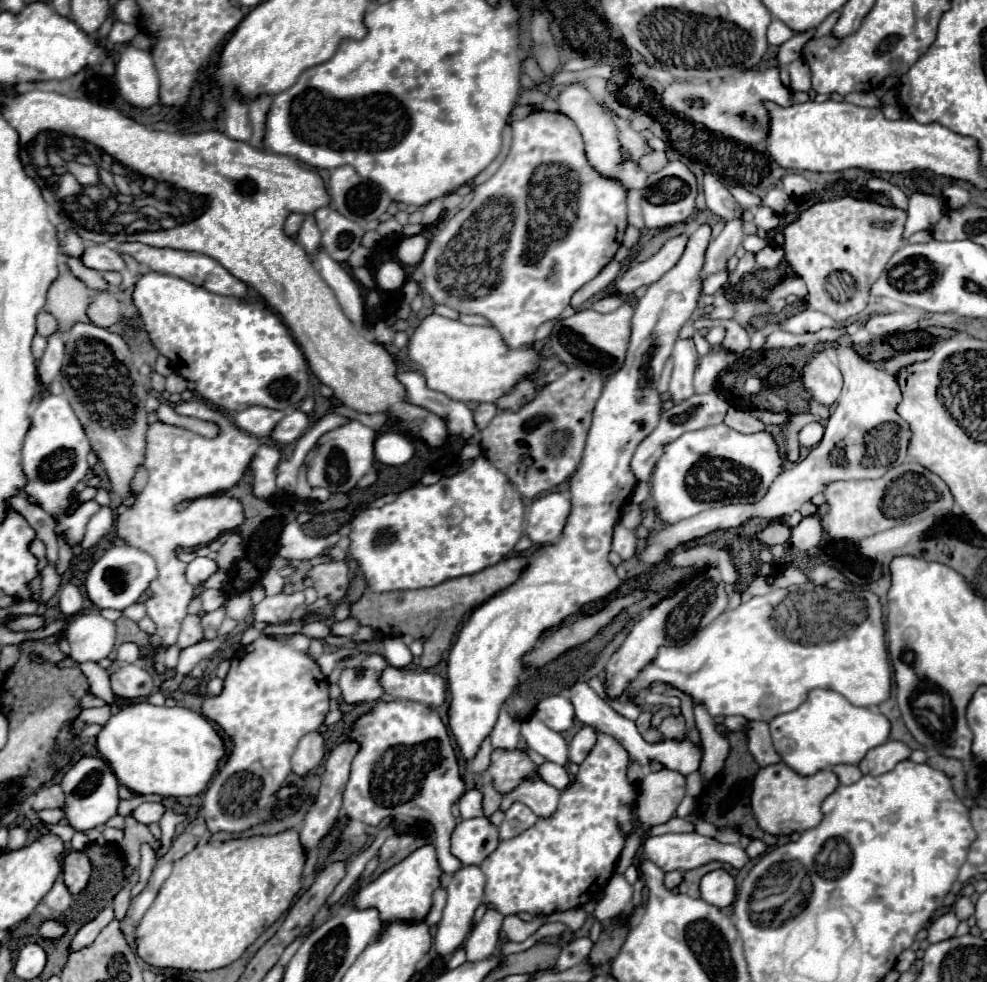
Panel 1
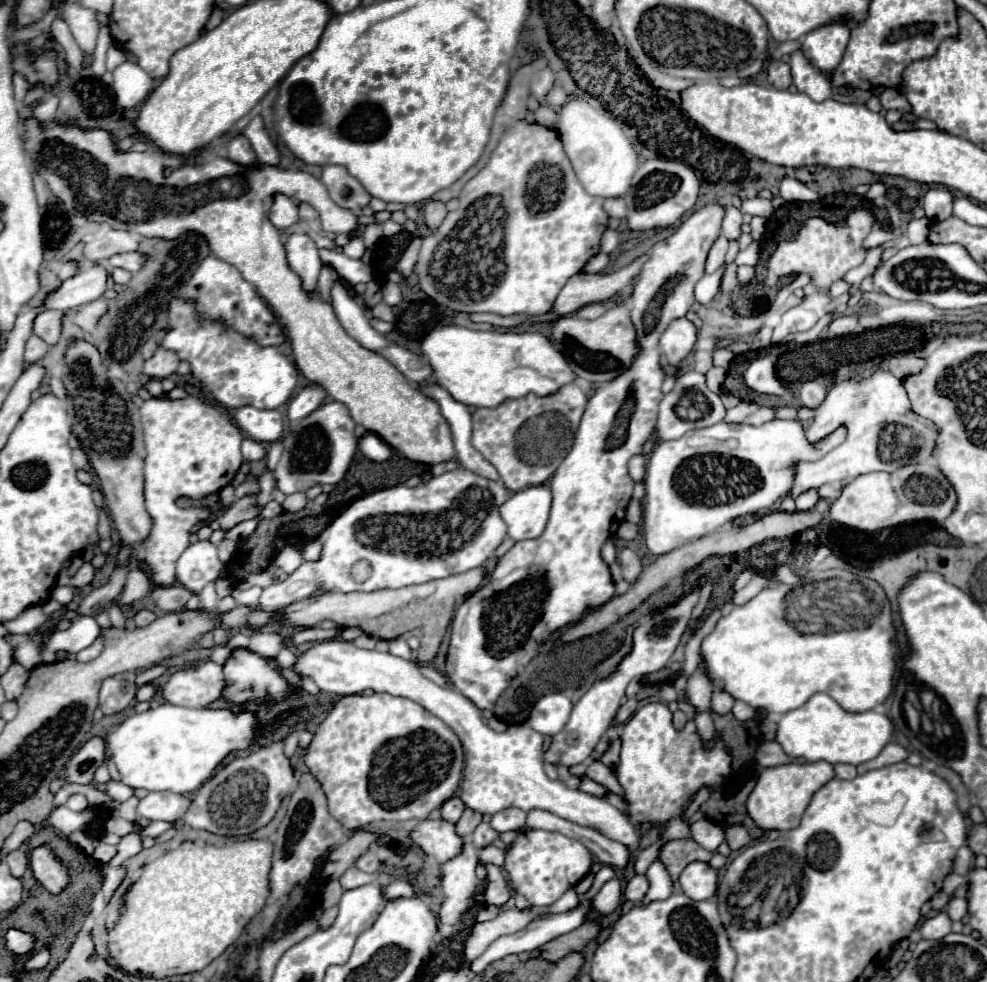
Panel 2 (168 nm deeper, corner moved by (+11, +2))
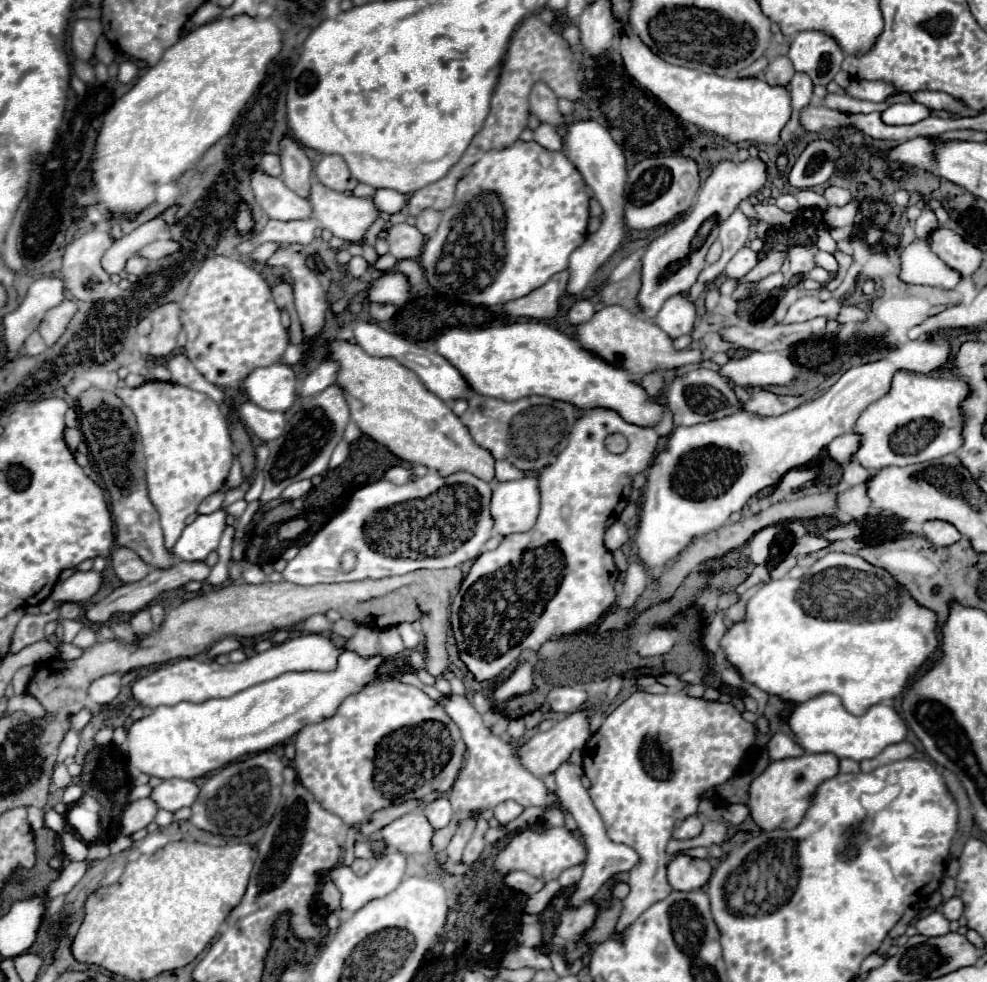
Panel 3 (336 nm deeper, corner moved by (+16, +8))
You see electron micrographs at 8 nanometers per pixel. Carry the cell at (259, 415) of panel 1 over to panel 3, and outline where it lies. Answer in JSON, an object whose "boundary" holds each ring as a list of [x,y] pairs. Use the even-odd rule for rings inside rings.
{"boundary":[[[246,401],[238,407],[238,415],[240,415],[242,423],[246,425],[246,429],[252,431],[254,435],[258,435],[262,441],[274,441],[276,437],[280,437],[280,433],[284,431],[284,425],[286,425],[284,413],[264,411],[250,401]]]}

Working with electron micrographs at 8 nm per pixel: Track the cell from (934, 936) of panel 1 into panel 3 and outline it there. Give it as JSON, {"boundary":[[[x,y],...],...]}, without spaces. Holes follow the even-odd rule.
{"boundary":[[[934,911],[926,917],[922,917],[916,923],[916,929],[918,929],[920,935],[926,935],[926,937],[940,937],[940,935],[946,935],[950,931],[948,929],[948,919],[940,911]]]}

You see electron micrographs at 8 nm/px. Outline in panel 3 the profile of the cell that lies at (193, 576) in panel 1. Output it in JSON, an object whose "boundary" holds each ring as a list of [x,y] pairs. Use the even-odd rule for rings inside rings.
{"boundary":[[[216,509],[208,515],[196,515],[192,523],[186,525],[180,539],[172,547],[172,553],[180,561],[206,561],[208,553],[212,553],[226,529],[226,511]]]}

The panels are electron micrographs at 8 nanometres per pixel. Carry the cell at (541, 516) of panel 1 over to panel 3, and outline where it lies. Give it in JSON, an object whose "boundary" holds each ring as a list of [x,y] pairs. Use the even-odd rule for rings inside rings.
{"boundary":[[[522,477],[518,481],[498,481],[492,485],[490,515],[494,519],[494,533],[510,535],[532,529],[540,511],[540,493],[536,477]]]}

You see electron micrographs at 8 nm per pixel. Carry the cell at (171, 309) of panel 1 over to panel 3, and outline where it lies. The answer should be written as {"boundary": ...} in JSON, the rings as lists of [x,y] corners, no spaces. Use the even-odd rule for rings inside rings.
{"boundary":[[[284,363],[254,369],[242,387],[252,403],[268,411],[288,411],[296,397],[294,371]]]}

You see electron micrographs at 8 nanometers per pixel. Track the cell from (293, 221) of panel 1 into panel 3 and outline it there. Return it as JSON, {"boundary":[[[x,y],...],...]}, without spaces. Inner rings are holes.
{"boundary":[[[256,171],[252,173],[252,191],[256,203],[266,211],[270,219],[294,221],[312,217],[310,199],[296,195],[284,185],[280,177],[268,177],[262,171]]]}

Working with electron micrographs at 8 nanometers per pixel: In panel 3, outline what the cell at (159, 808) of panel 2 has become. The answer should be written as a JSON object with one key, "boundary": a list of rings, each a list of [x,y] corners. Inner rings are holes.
{"boundary":[[[166,779],[158,787],[154,787],[150,799],[156,801],[160,809],[178,811],[182,807],[190,807],[196,801],[198,793],[200,793],[200,789],[198,789],[198,785],[194,781]]]}

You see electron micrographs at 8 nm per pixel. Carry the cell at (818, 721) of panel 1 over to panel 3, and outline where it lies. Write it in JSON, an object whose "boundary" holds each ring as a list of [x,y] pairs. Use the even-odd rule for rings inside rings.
{"boundary":[[[822,693],[806,703],[800,703],[792,711],[788,725],[808,753],[834,753],[838,759],[848,757],[854,761],[876,757],[884,747],[904,741],[908,733],[906,723],[894,711],[894,707],[874,705],[868,709],[868,713],[864,713],[862,717],[856,717],[848,713],[840,697],[832,693]]]}

